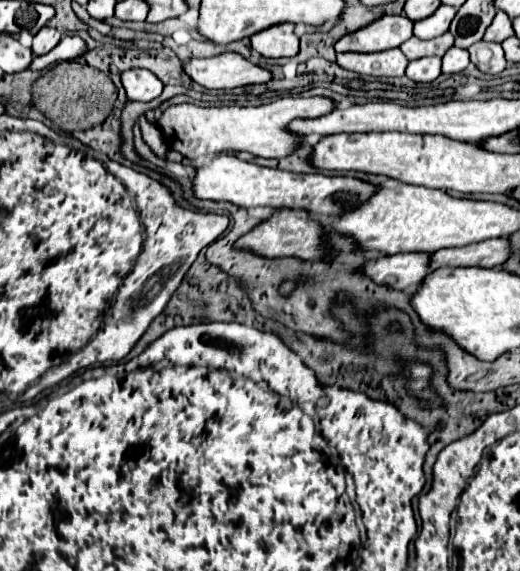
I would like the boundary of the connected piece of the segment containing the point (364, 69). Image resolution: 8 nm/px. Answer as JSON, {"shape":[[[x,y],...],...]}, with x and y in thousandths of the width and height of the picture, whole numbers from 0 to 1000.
{"shape":[[[752,84],[717,95],[652,91],[648,112],[698,133],[775,133],[787,105],[779,95],[771,95],[767,84]]]}

